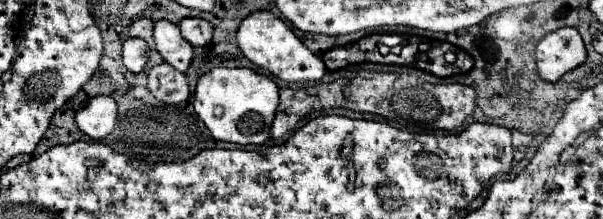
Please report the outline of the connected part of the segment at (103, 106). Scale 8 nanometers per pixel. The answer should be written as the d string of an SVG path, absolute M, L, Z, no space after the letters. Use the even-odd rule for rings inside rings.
M111 96L91 98L77 114L77 126L93 140L101 140L111 134L117 120L117 104Z

